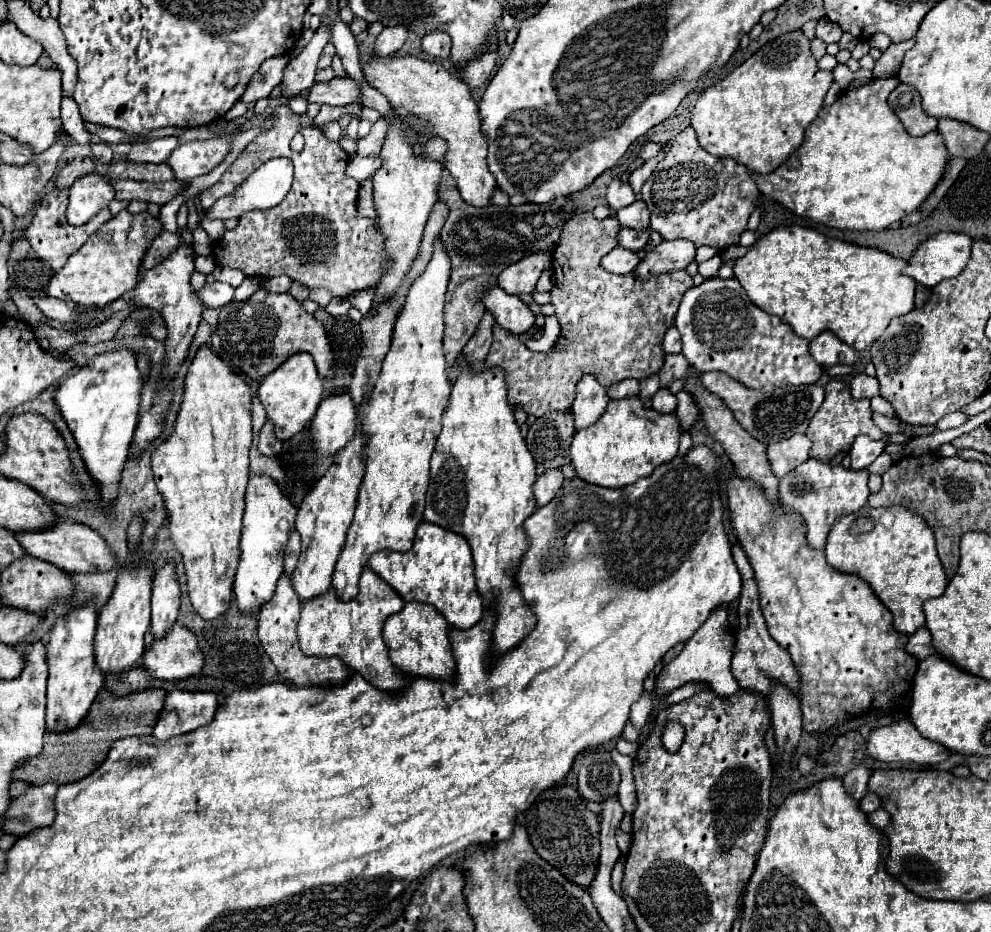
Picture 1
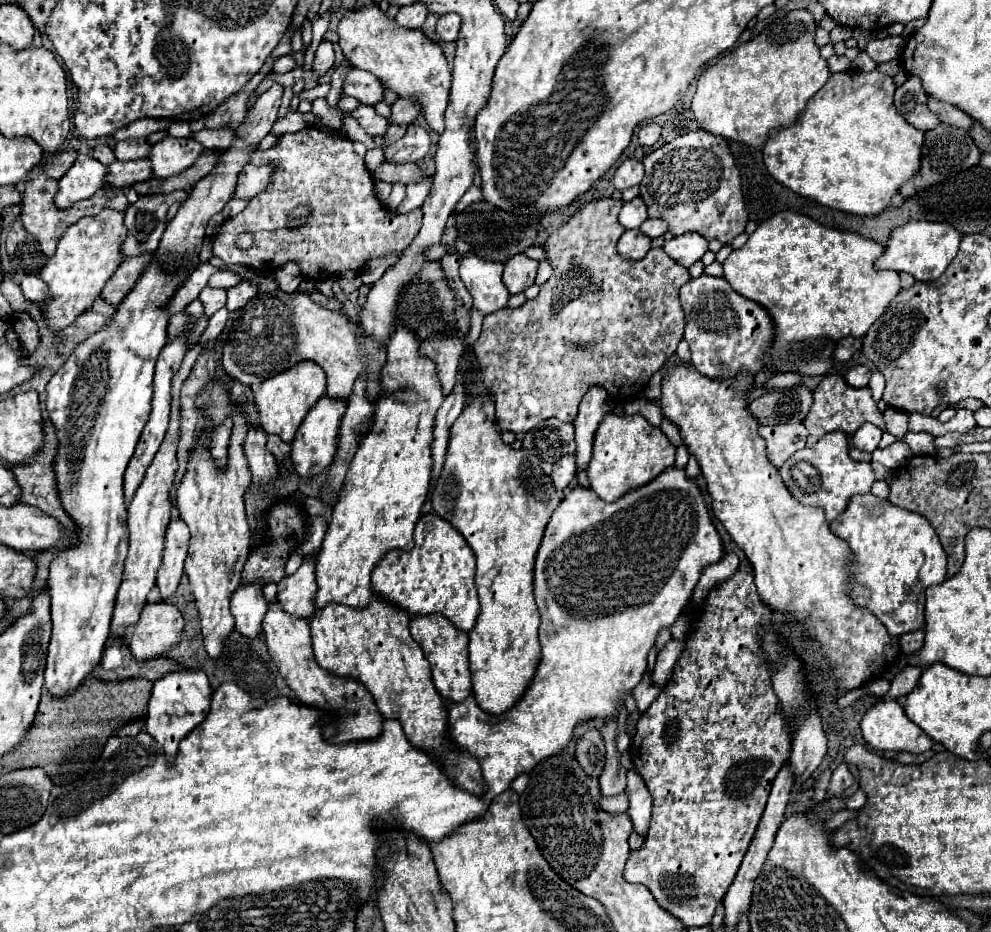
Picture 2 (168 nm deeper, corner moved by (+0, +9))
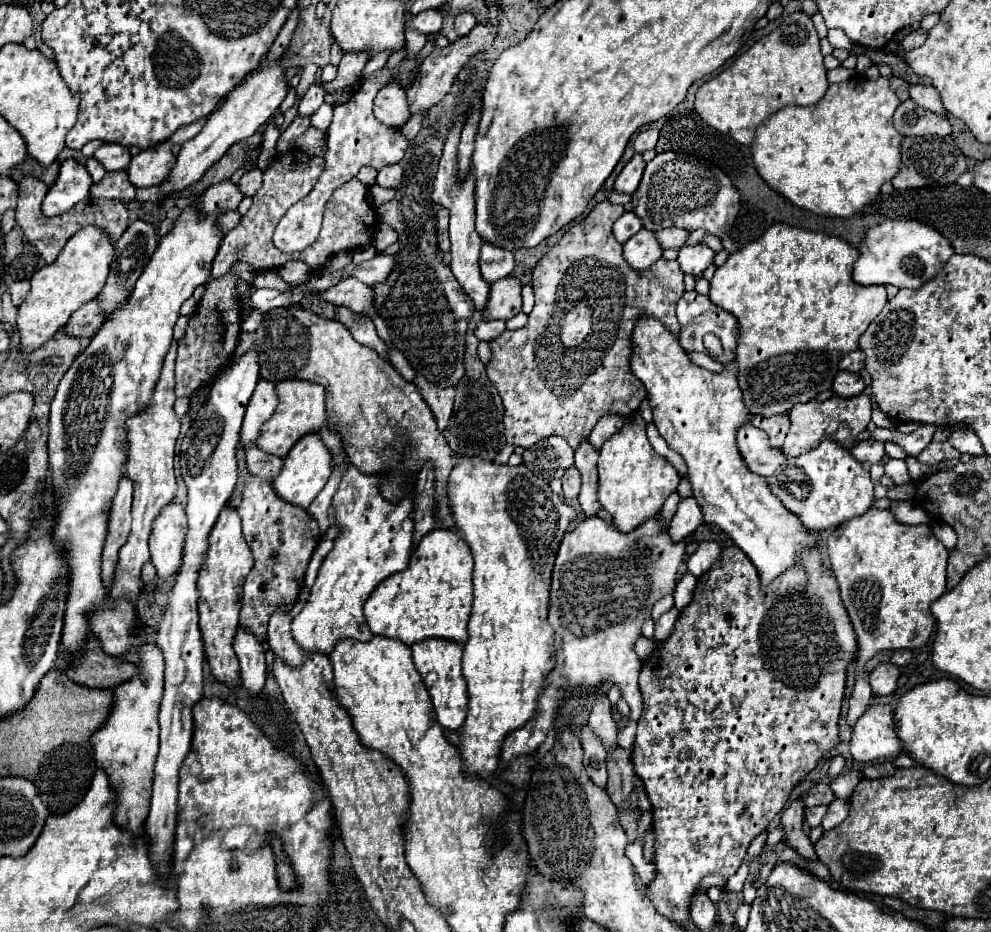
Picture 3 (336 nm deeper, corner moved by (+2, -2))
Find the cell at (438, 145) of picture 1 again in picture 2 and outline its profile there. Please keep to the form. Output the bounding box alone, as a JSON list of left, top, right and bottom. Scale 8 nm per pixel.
[373,125,430,163]

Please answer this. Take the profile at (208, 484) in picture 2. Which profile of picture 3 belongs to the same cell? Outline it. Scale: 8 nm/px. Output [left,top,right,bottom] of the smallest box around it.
[198,504,252,684]

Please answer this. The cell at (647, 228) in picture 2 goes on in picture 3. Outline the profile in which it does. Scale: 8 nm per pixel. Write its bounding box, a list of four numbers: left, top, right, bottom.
[656,228,688,248]

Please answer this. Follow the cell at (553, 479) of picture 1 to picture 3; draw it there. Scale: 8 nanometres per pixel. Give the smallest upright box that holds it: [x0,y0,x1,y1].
[562,466,580,500]

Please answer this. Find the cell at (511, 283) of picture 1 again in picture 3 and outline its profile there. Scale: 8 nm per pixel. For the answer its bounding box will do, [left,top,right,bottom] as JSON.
[484,278,522,320]

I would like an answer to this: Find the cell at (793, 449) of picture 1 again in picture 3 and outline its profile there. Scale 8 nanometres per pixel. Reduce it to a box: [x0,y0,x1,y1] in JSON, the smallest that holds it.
[738,424,788,476]

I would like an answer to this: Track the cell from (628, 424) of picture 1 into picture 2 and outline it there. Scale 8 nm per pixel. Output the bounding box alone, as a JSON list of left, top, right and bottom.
[588,413,676,501]

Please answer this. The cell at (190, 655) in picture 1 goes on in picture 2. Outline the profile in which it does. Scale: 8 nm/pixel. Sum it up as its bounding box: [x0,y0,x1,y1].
[124,603,184,661]

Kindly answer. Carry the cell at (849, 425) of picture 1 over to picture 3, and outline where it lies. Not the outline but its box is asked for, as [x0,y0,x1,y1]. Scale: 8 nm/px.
[784,394,872,456]

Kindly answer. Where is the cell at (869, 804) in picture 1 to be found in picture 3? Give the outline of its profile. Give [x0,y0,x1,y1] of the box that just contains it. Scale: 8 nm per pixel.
[822,798,850,830]

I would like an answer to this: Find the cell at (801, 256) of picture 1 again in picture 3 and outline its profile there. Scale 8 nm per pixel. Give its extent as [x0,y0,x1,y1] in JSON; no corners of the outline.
[710,224,888,416]

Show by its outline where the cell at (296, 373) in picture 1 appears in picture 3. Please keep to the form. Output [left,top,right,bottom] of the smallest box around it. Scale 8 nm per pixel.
[258,380,326,458]

